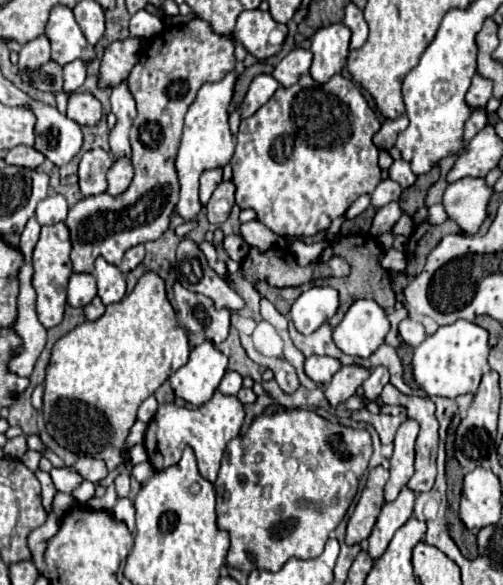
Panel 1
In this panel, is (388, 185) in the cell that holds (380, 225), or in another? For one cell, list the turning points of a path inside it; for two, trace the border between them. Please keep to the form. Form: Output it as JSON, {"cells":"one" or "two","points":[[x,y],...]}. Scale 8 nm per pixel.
{"cells":"two","points":[[377,210],[380,209],[380,207],[384,207],[384,205],[388,205],[388,203],[391,203],[392,201],[399,202]]}

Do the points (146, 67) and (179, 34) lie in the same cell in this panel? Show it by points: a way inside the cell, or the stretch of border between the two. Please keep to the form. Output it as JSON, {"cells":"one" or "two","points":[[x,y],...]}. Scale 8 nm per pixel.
{"cells":"one","points":[[164,67]]}

